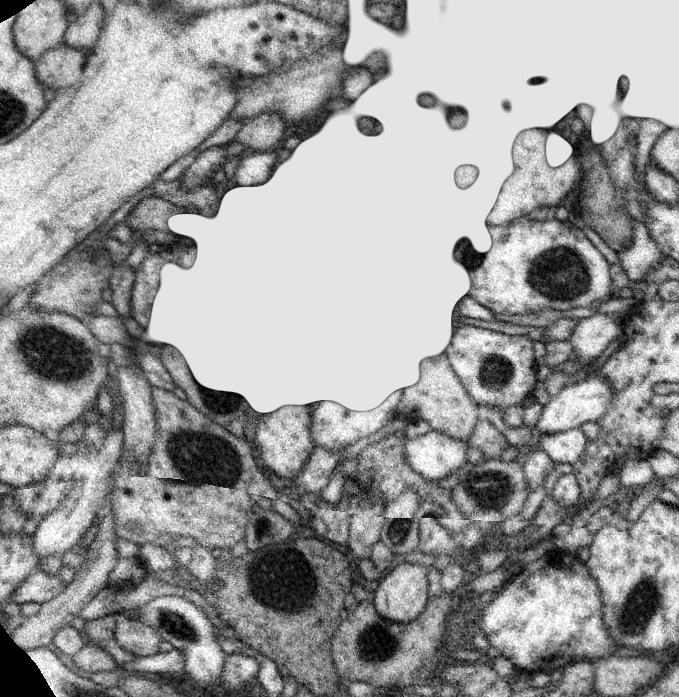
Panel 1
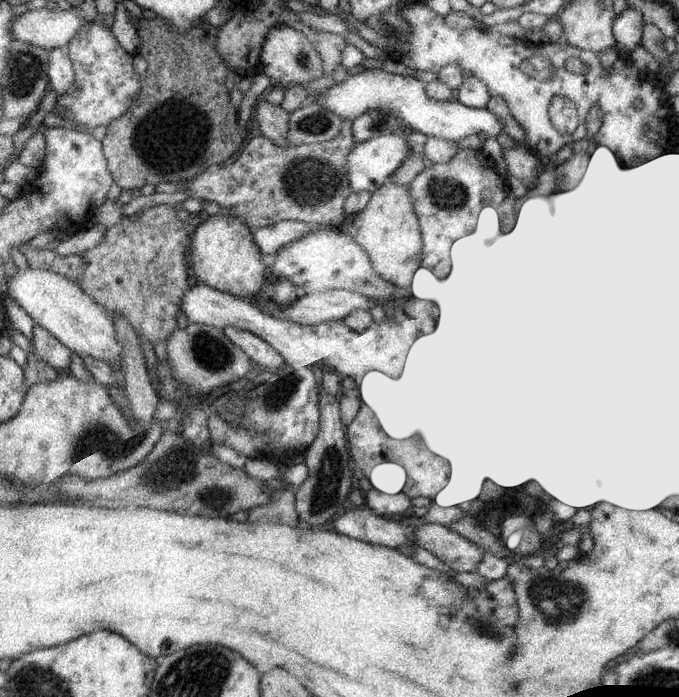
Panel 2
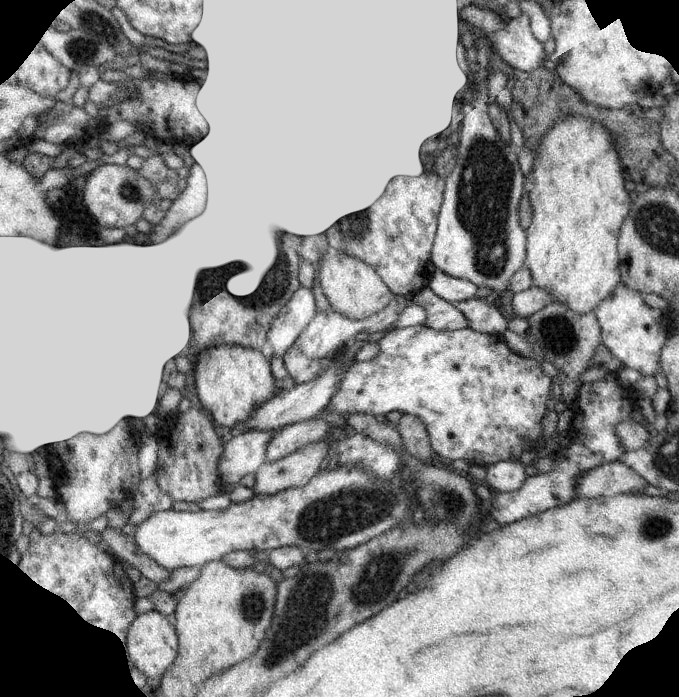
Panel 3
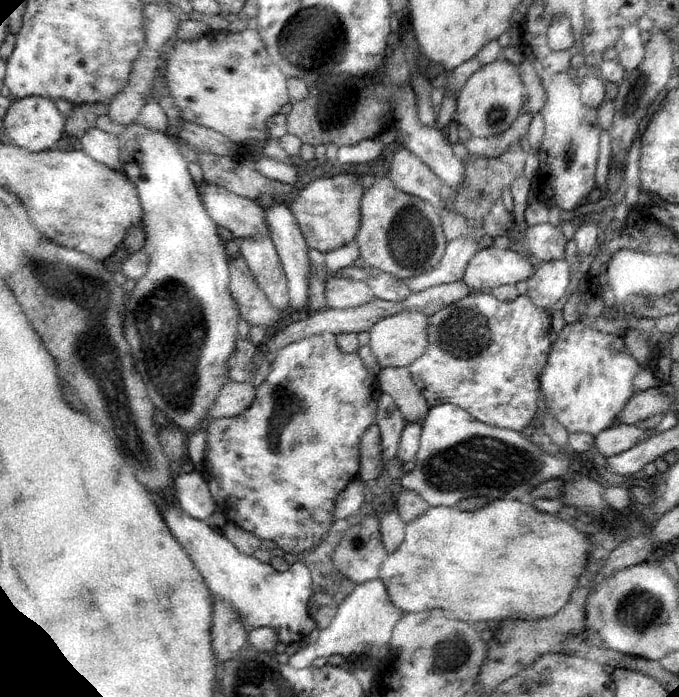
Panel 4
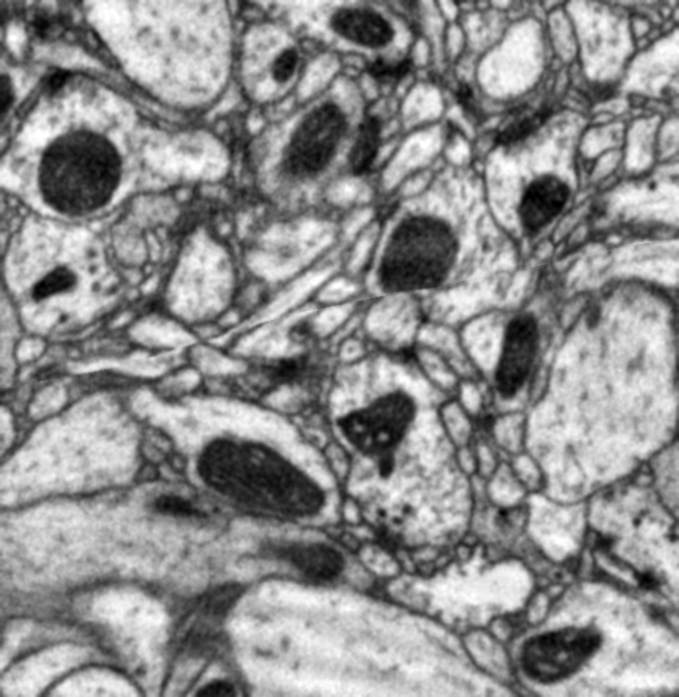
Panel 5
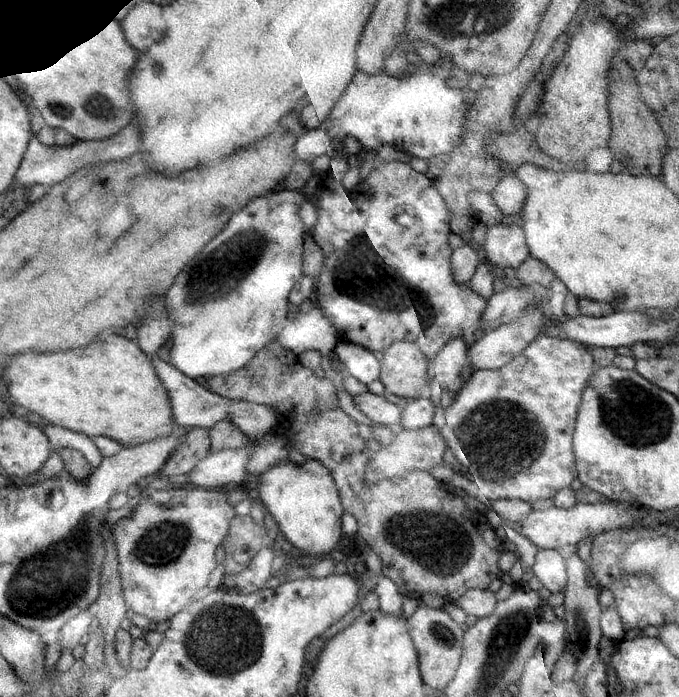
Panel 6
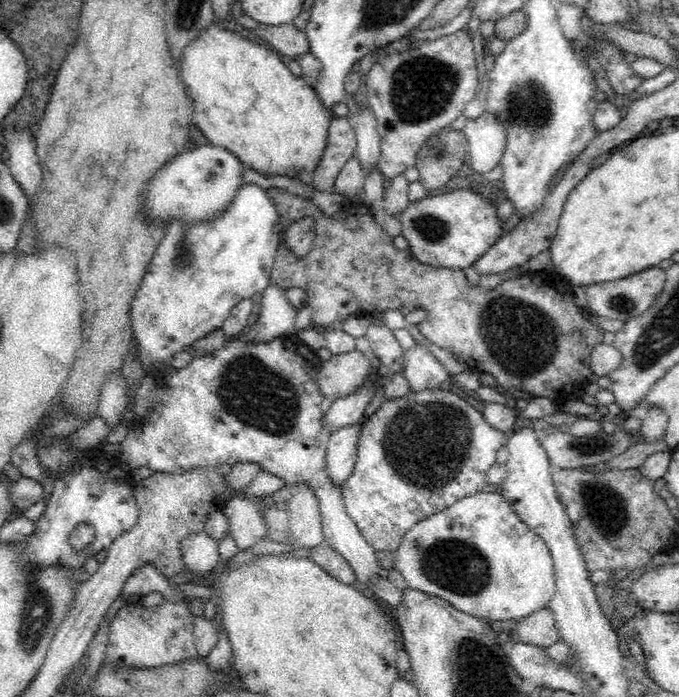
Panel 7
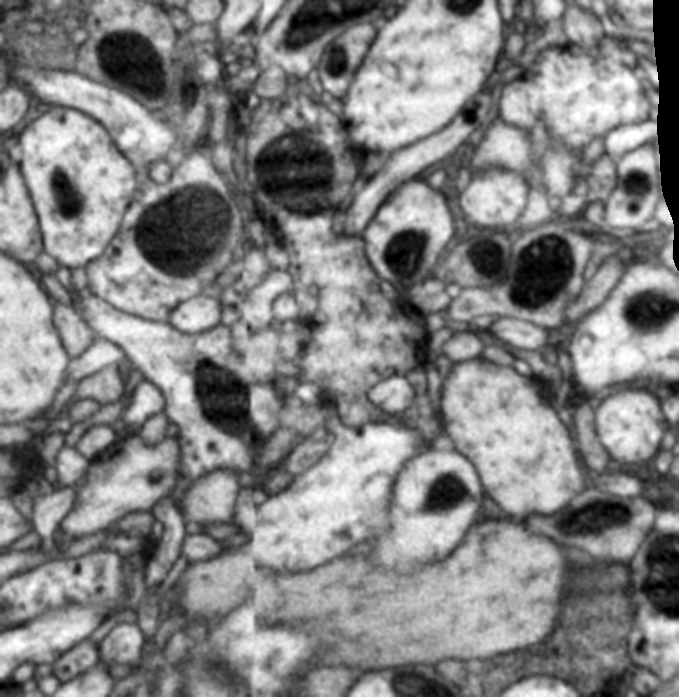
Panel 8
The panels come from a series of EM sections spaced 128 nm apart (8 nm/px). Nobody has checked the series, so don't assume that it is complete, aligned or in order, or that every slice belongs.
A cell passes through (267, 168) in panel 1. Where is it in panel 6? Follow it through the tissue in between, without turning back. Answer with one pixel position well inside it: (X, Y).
(316, 142)

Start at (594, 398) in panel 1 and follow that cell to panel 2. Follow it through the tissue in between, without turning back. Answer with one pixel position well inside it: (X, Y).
(374, 91)

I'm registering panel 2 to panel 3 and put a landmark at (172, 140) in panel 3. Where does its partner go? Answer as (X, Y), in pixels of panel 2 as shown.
(369, 40)

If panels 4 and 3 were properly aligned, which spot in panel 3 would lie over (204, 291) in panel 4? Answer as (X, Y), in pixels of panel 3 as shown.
(304, 495)

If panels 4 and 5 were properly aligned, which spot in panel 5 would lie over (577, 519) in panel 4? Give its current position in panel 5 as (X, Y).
(622, 286)

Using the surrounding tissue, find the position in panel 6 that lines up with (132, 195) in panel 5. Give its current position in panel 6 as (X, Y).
(264, 595)

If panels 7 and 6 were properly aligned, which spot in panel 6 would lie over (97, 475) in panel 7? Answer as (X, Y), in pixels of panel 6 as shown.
(402, 124)

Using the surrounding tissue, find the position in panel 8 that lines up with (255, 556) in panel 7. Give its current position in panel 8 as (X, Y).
(71, 402)

